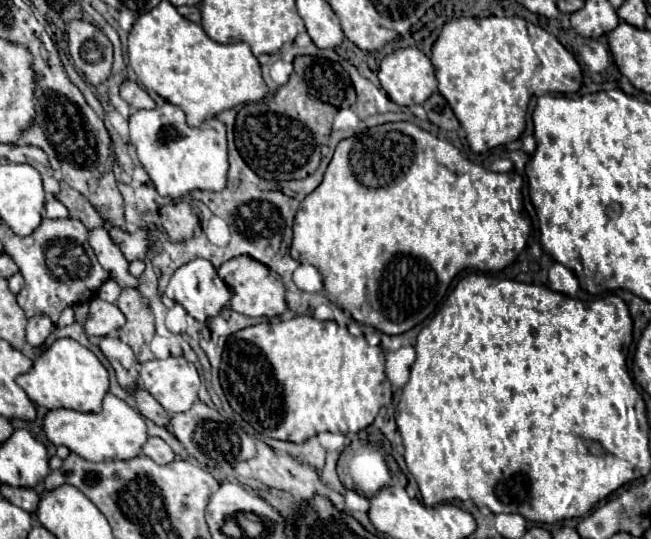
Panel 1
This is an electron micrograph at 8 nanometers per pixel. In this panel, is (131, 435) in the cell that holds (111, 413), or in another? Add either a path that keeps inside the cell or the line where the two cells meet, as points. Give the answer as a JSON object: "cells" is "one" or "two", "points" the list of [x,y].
{"cells":"one","points":[[128,427]]}

